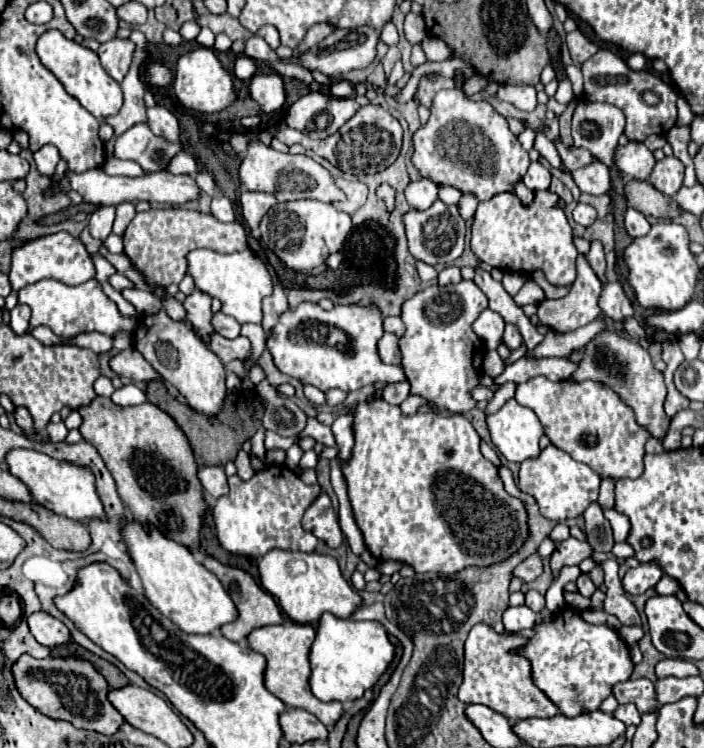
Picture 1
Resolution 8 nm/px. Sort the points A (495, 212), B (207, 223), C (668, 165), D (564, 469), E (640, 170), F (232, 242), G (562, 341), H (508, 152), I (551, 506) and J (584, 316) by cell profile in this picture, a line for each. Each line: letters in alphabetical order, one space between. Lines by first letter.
A
B F
C
D I
E
G
H
J

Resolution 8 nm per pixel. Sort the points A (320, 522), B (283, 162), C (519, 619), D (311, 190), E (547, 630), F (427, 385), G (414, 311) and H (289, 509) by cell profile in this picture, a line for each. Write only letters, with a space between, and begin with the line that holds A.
A
B D
C
E
F G
H

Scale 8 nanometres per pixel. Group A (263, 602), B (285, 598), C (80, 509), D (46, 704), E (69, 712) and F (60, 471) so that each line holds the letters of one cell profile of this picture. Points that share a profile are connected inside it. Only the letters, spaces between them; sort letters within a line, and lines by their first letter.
A
B
C F
D E

